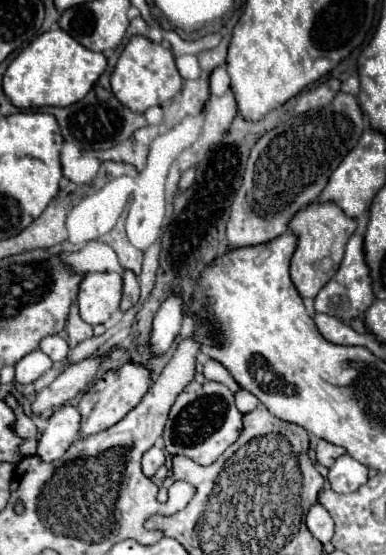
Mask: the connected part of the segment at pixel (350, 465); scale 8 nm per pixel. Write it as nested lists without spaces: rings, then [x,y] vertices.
[[[342,455],[342,459],[336,459],[336,463],[330,467],[328,473],[330,487],[336,493],[354,493],[358,487],[366,483],[366,479],[368,469],[350,455]]]

